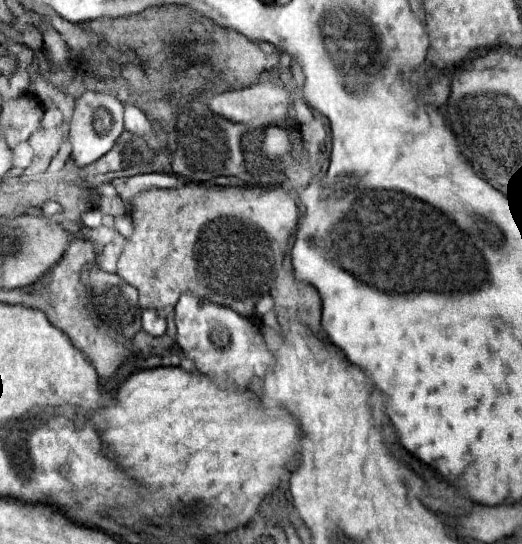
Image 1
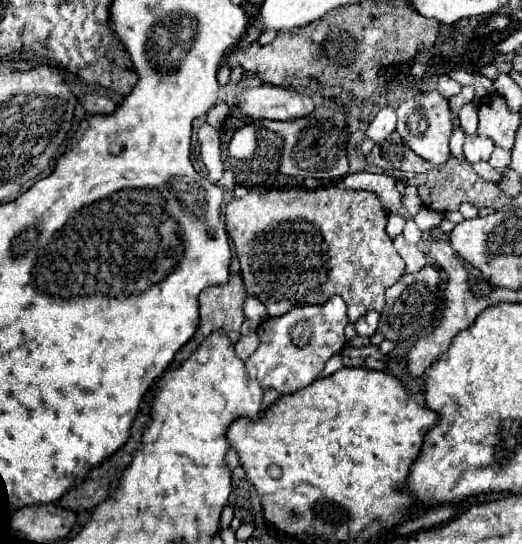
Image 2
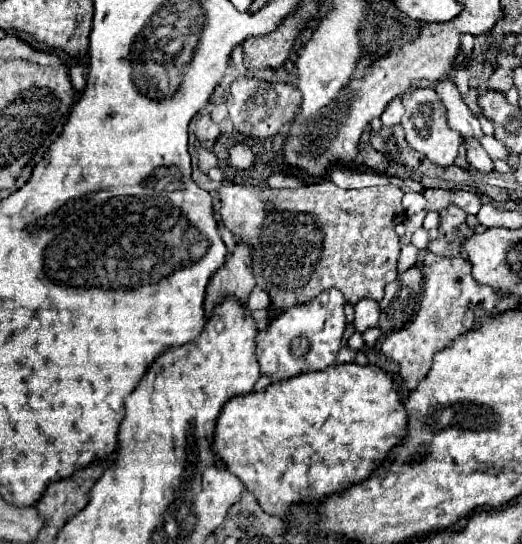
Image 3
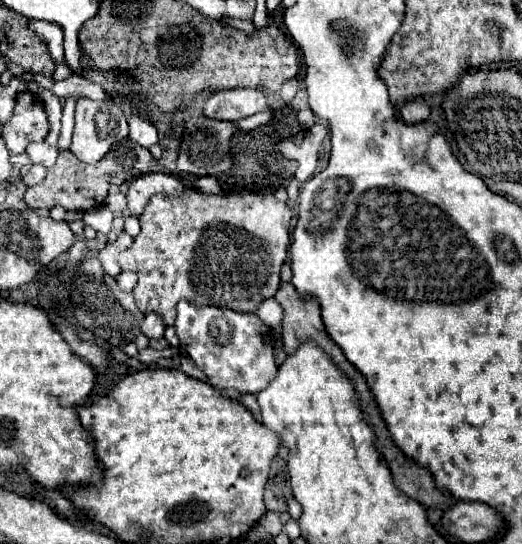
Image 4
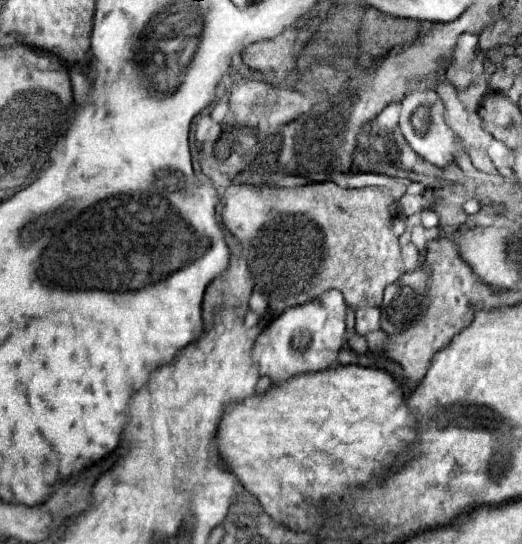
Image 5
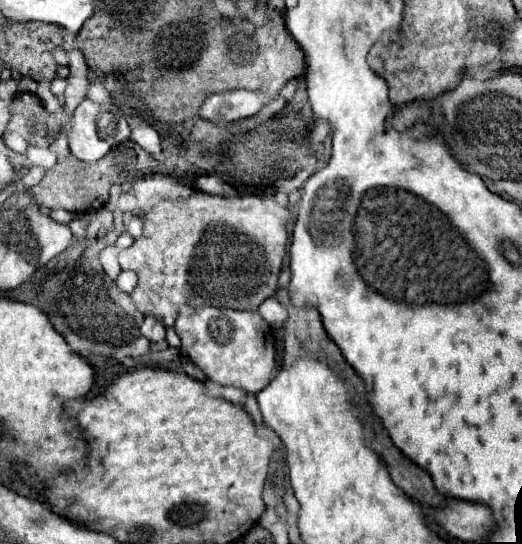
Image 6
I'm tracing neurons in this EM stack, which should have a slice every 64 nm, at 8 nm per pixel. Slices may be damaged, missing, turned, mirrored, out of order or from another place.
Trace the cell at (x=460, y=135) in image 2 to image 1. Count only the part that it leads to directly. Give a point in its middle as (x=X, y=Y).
(x=59, y=159)

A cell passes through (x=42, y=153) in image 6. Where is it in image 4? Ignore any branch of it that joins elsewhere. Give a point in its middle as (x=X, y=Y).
(x=40, y=153)

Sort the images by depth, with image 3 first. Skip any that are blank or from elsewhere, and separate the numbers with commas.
3, 5, 1, 2, 4, 6

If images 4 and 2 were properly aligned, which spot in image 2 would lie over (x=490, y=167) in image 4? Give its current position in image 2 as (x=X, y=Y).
(x=31, y=167)

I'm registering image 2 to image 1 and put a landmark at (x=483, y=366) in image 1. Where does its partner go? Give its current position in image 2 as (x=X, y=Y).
(x=38, y=366)

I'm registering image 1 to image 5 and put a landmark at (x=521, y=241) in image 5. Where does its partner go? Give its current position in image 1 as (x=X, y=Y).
(x=0, y=241)

